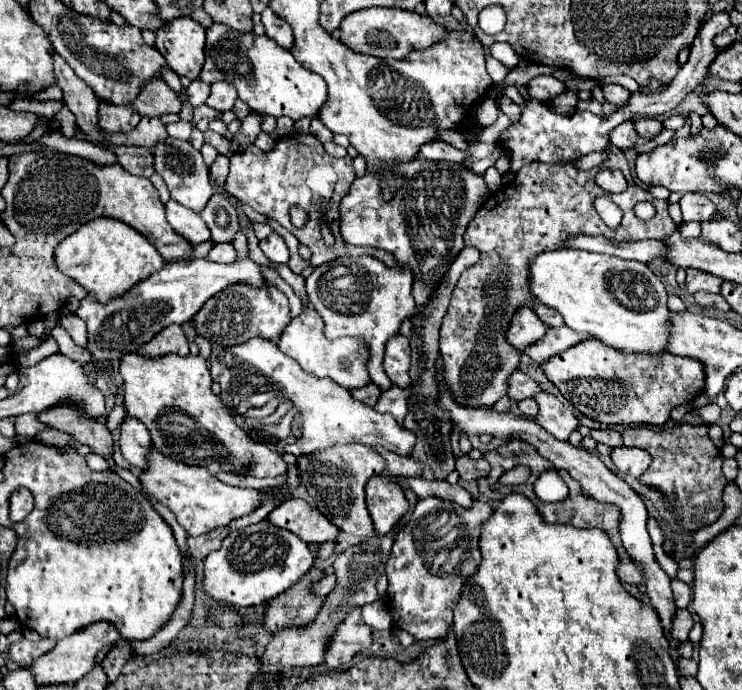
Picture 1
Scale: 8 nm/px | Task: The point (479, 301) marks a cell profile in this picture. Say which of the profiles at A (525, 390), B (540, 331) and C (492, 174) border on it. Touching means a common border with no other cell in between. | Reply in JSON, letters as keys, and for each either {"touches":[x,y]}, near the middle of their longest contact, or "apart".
{"A":{"touches":[507,381]},"B":{"touches":[509,325]},"C":{"touches":[498,189]}}

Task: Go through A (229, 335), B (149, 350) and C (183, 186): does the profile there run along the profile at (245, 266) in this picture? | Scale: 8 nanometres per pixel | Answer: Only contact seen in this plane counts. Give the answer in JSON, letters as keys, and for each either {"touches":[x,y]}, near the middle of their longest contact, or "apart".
{"A":{"touches":[225,288]},"B":{"touches":[158,333]},"C":"apart"}

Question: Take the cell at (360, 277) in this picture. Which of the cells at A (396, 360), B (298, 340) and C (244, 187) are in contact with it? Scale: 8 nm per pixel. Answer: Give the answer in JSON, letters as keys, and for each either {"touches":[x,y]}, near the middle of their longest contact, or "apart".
{"A":{"touches":[383,359]},"B":{"touches":[342,337]},"C":{"touches":[384,263]}}

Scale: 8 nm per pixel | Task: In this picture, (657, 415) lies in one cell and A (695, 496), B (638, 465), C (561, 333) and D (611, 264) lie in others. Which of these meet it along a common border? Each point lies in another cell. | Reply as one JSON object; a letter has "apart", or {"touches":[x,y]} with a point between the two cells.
{"A":{"touches":[633,424]},"B":"apart","C":{"touches":[564,350]},"D":{"touches":[623,352]}}

